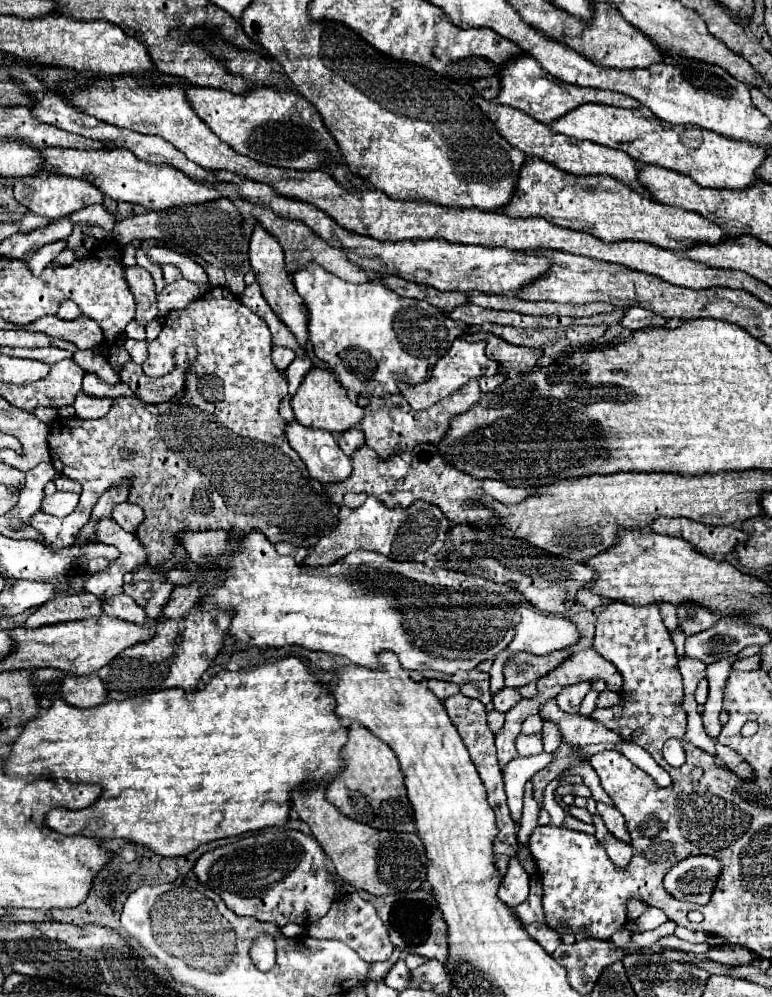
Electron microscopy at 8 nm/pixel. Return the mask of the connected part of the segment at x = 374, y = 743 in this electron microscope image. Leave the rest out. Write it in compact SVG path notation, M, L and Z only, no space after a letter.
M355 723L349 727L349 741L343 749L343 759L345 769L335 781L327 785L325 799L335 805L345 817L359 823L367 823L375 829L415 831L413 809L407 799L403 773L391 747L385 745L379 737L375 737L369 729Z

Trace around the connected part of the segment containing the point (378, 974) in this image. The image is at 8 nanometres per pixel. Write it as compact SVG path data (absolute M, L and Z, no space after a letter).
M395 951L395 953L391 955L391 959L385 961L385 963L371 963L371 965L369 965L369 979L381 981L381 979L385 977L385 973L389 973L389 967L391 967L395 961L397 961L397 951Z

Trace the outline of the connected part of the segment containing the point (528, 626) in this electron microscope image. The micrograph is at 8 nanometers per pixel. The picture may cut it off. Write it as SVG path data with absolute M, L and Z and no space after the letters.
M521 607L521 623L517 625L517 633L509 649L547 655L567 649L579 639L581 633L573 621L557 615L541 615L535 607Z

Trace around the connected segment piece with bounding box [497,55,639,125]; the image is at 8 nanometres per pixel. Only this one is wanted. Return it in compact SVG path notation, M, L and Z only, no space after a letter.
M517 55L515 59L509 59L507 65L501 67L499 71L499 95L497 101L505 103L513 109L519 109L533 119L551 125L551 121L563 117L565 113L573 111L575 107L583 103L603 103L603 105L613 105L613 107L625 107L625 109L635 109L639 103L631 97L623 97L621 93L611 93L611 91L599 91L599 89L579 89L577 85L563 85L561 81L555 81L549 73L539 67L539 63L527 55Z

